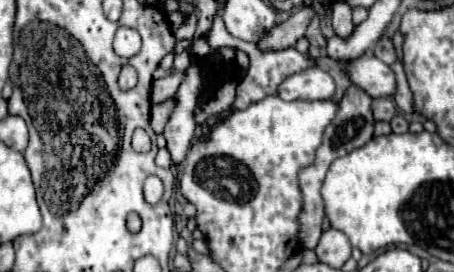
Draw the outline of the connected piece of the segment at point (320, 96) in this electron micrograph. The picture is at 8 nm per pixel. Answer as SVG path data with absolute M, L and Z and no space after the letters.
M320 68L292 74L280 84L278 96L282 100L326 100L332 98L336 84L332 76Z

